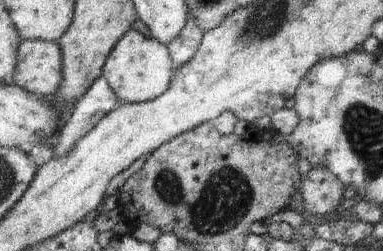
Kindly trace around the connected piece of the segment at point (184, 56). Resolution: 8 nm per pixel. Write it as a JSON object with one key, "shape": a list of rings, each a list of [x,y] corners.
{"shape":[[[191,16],[180,36],[172,40],[172,44],[168,46],[176,69],[182,68],[196,56],[202,45],[203,35],[202,28],[196,24],[196,18]]]}

